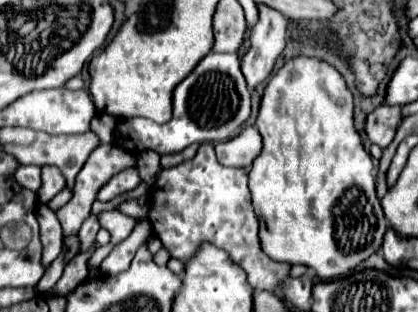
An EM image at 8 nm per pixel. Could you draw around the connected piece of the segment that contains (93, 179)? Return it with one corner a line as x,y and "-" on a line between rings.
107,143
107,145
99,145
95,147
95,151
91,151
89,159
85,161
83,169
77,173
77,181
75,181
75,193
73,193
73,199
63,205
59,211
57,211
57,217
61,221
61,227
63,227
63,237
71,237
71,235
77,235
83,221
91,215
91,205
99,193
99,189
117,173
129,169
129,167
135,167
135,155
127,153
127,151
119,151
115,145

